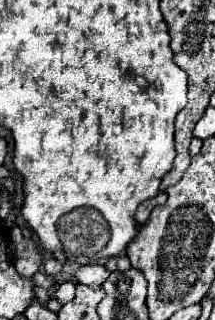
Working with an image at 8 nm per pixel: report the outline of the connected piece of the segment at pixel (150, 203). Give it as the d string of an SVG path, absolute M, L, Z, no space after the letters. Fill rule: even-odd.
M160 192L156 198L150 198L150 200L142 202L142 204L138 206L136 214L134 214L136 224L138 224L138 226L142 226L142 224L148 220L148 216L150 216L152 208L154 208L154 206L160 206L160 204L164 204L164 202L166 202L166 194L164 194L164 192Z

